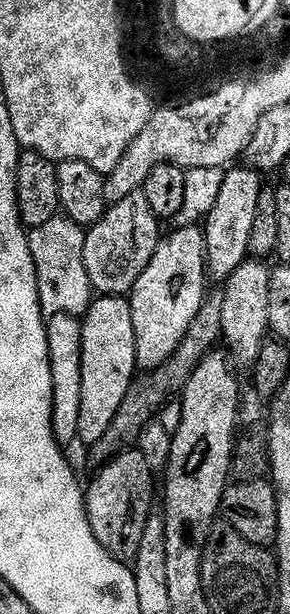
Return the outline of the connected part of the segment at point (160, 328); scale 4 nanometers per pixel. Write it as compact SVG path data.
M156 253L147 271L140 276L133 287L137 293L138 366L145 371L159 368L161 364L171 359L176 349L183 343L188 328L195 322L195 317L200 311L197 301L203 304L206 299L206 297L197 297L197 285L189 285L185 293L169 293L169 289L165 289L165 265L169 265L169 257L161 257Z

